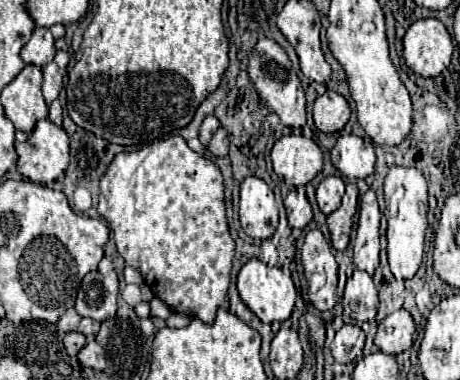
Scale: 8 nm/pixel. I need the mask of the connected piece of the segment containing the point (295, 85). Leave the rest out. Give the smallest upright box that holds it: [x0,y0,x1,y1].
[249,39,305,127]

